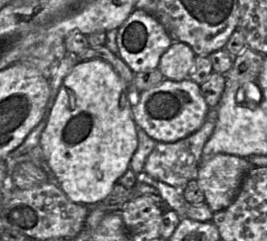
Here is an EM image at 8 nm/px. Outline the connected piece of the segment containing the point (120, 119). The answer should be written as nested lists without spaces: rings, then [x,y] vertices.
[[[102,59],[77,60],[71,72],[64,78],[49,114],[46,127],[42,132],[39,148],[44,160],[54,173],[55,182],[72,202],[83,205],[96,205],[111,194],[116,181],[129,169],[132,156],[138,147],[137,125],[132,114],[132,95],[137,95],[137,92],[132,86],[127,85],[108,62]]]

